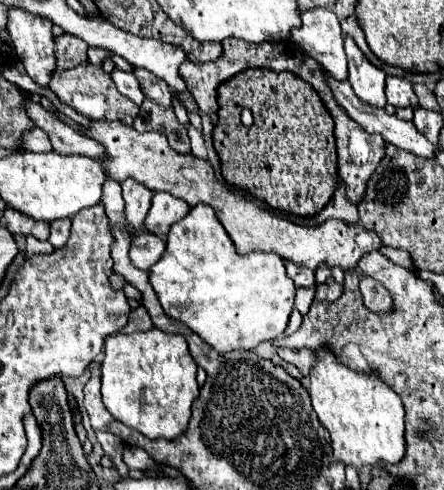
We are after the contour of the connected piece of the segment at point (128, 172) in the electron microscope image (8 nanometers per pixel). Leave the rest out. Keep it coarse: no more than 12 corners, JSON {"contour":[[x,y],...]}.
{"contour":[[118,120],[78,130],[108,178],[210,204],[238,254],[354,268],[376,232],[300,226],[244,200],[160,132]]}

